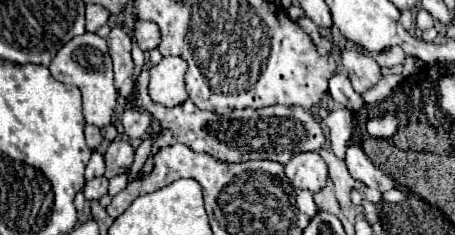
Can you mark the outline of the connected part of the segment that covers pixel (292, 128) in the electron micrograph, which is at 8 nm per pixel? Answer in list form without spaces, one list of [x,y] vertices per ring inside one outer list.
[[[143,66],[141,74],[137,76],[137,96],[133,102],[139,110],[147,110],[153,118],[159,120],[163,128],[163,136],[155,142],[153,154],[161,144],[175,144],[181,142],[195,152],[213,152],[219,160],[225,162],[241,162],[241,160],[277,160],[287,164],[293,154],[299,152],[319,152],[325,144],[325,134],[321,130],[319,120],[313,116],[309,108],[301,106],[269,106],[269,108],[245,108],[233,110],[227,114],[215,114],[199,110],[193,100],[185,100],[177,108],[165,108],[161,104],[153,104],[147,92],[149,82],[149,68]]]

